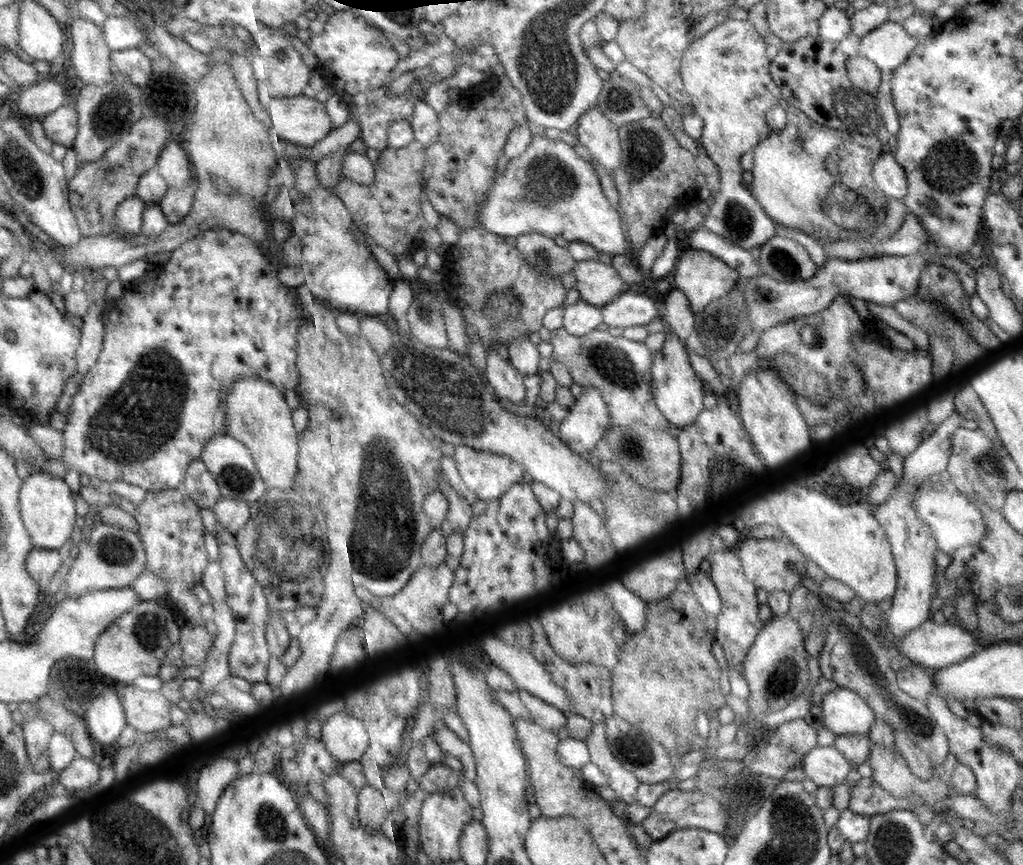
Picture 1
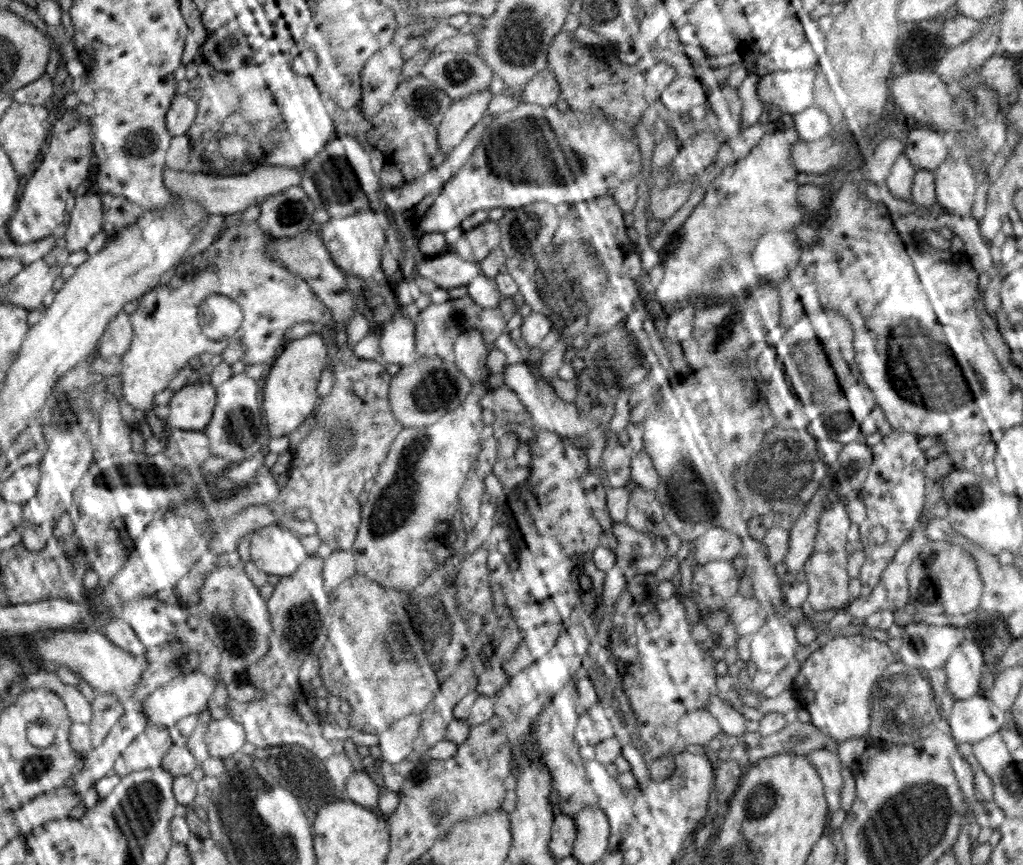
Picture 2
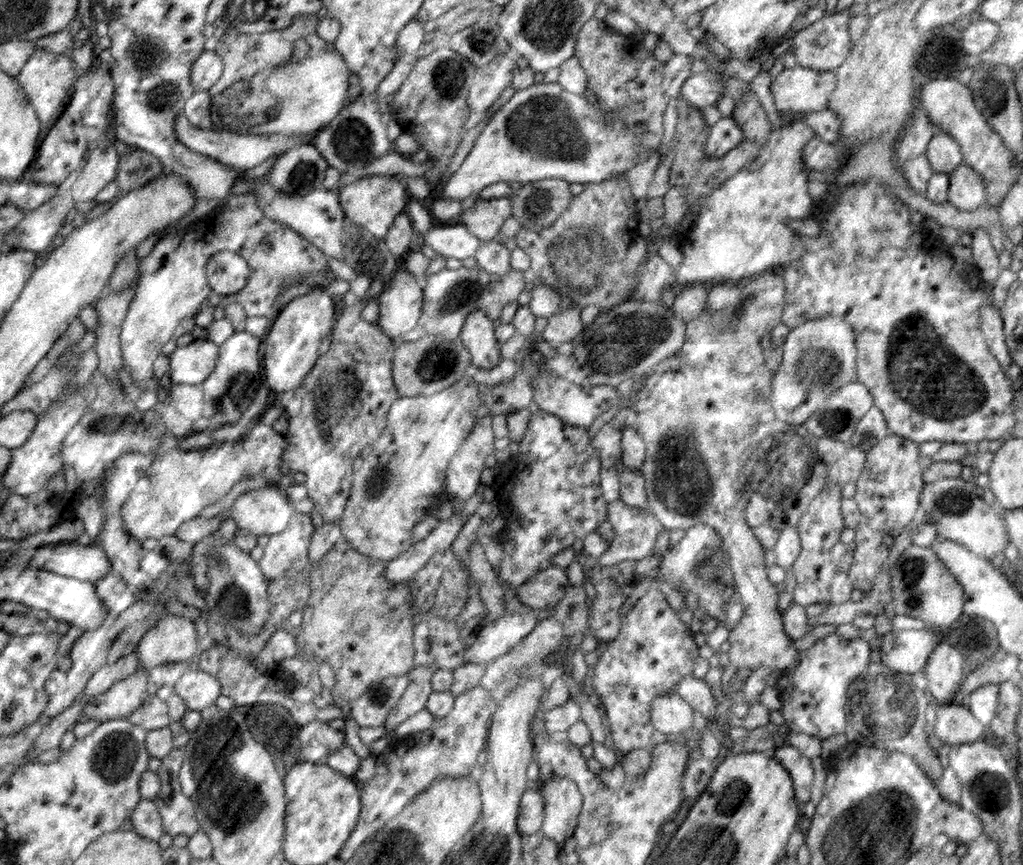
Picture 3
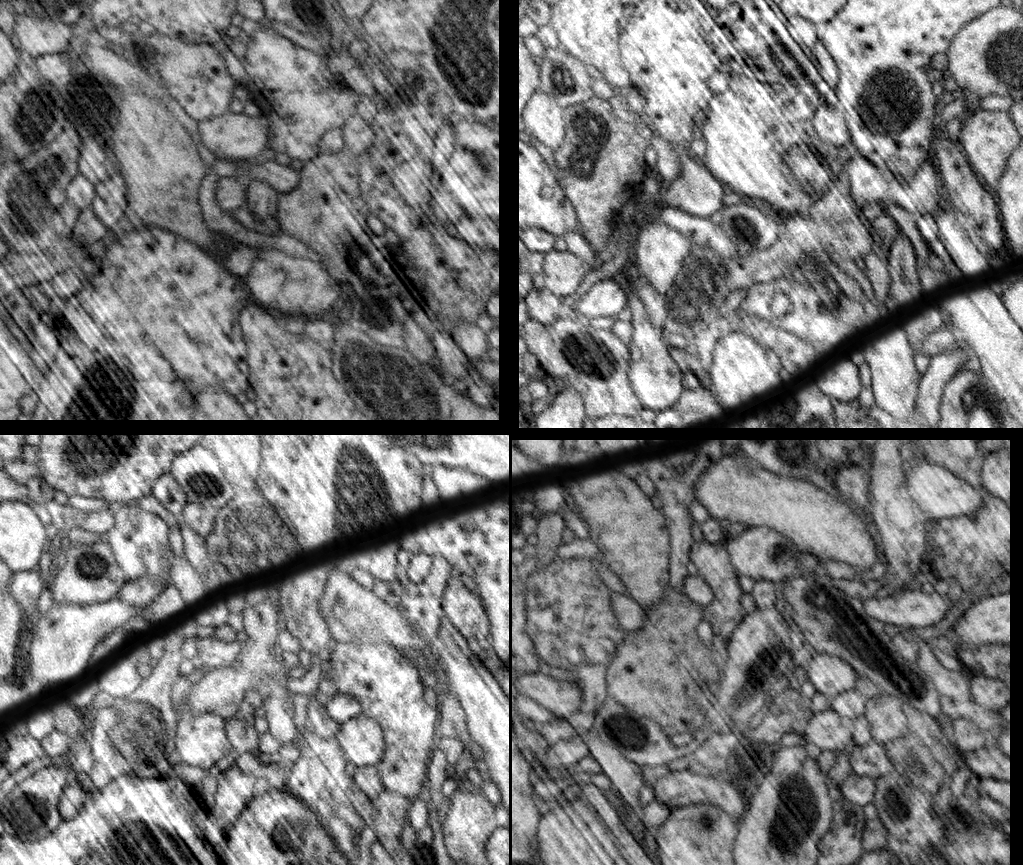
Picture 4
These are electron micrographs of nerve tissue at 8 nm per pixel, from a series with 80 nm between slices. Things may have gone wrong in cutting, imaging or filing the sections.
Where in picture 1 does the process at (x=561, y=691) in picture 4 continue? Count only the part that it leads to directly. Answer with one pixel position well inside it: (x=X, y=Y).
(x=525, y=671)

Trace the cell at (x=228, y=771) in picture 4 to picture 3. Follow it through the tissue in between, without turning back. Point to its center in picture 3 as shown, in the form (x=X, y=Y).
(x=800, y=767)

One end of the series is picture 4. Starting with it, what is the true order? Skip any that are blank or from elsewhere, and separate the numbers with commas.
4, 1, 3, 2

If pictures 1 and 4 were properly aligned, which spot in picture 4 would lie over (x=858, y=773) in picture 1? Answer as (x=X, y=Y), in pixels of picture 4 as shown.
(x=856, y=734)

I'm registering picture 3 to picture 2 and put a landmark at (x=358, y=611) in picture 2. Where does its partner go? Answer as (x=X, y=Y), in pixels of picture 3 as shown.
(x=345, y=576)

